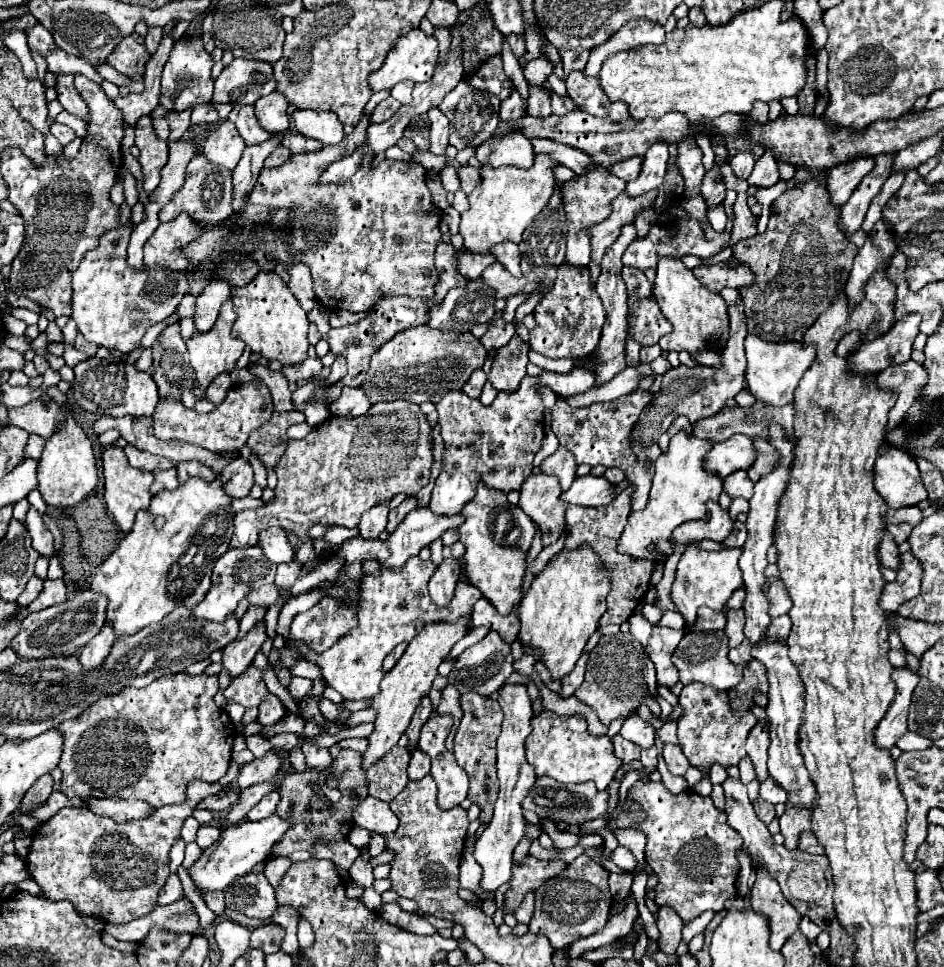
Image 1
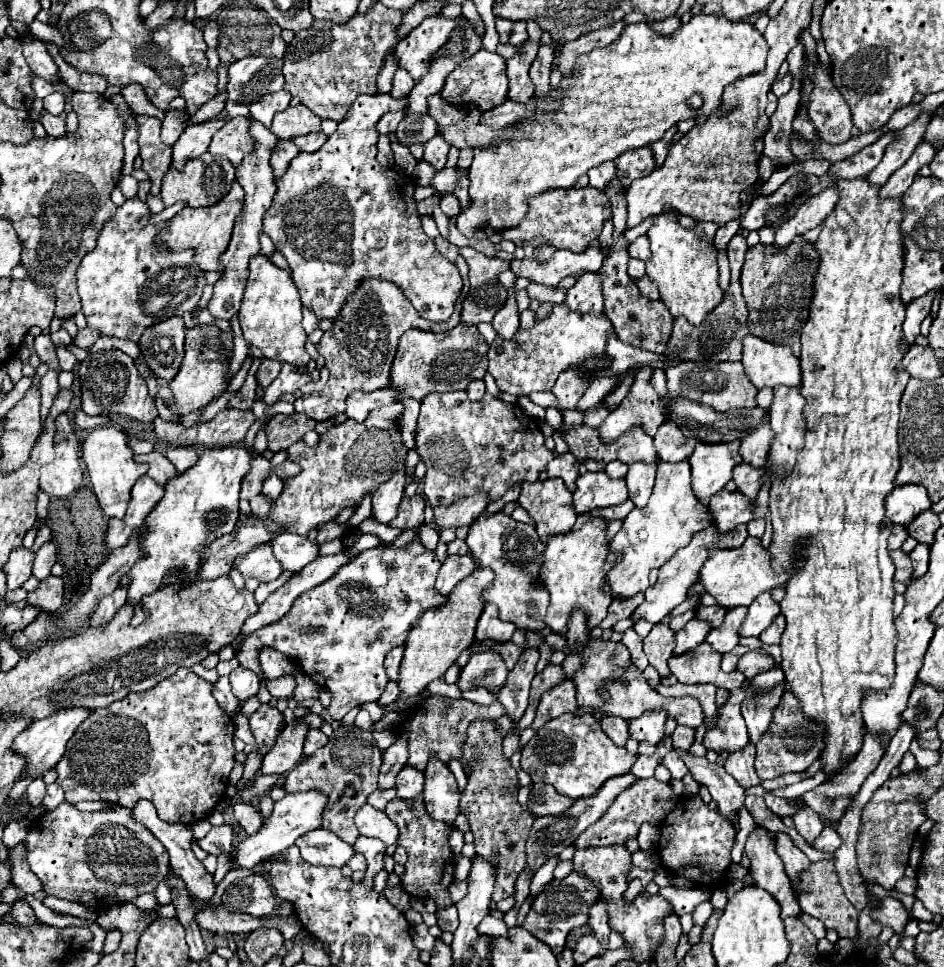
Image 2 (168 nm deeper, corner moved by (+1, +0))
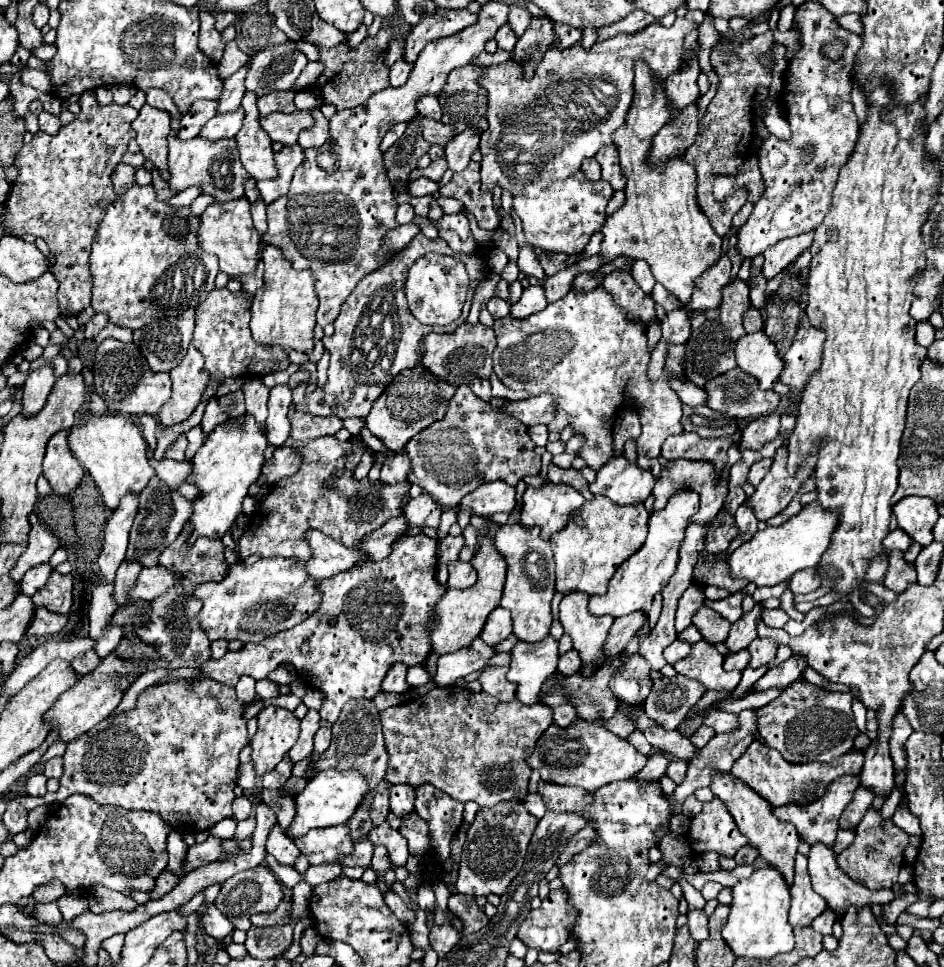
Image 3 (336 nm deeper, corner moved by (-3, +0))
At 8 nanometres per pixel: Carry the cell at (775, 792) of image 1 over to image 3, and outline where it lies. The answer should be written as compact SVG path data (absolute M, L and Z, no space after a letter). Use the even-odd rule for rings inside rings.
M842 776L840 780L834 780L834 784L828 786L826 796L822 796L820 800L808 804L808 806L798 806L798 804L788 804L788 808L774 808L774 814L778 816L778 820L782 822L790 822L796 826L798 836L802 840L806 840L810 846L822 842L824 846L832 848L834 840L836 840L836 832L838 832L838 818L842 814L842 810L850 804L852 800L852 792L860 786L858 776Z

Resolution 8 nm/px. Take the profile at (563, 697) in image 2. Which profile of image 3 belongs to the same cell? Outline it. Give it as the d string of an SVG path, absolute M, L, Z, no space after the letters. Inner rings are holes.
M454 684L454 686L446 686L446 688L434 686L422 696L416 696L416 698L404 702L404 704L388 708L388 710L380 712L380 720L382 720L382 726L384 726L386 752L388 752L388 768L386 768L386 776L384 776L386 782L390 782L390 784L410 784L410 786L432 784L438 790L442 790L448 796L452 796L454 800L460 800L460 802L470 802L472 800L480 808L492 808L492 806L496 806L498 802L504 802L504 800L524 800L524 796L528 794L528 778L530 778L532 768L526 764L526 758L534 752L536 740L542 736L542 732L552 724L552 712L548 712L548 708L544 708L542 704L524 706L518 700L512 700L510 704L500 704L498 700L492 700L492 696L488 696L486 692L478 692L476 694L476 692L472 692L472 690L464 688L464 686L460 688L460 686Z

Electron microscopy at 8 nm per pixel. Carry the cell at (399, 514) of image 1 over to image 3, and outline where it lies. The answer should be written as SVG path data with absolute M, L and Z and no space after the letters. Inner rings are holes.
M426 492L418 498L410 498L408 504L404 506L404 516L408 518L410 526L438 528L440 514L442 514L442 506L436 504L436 500L432 500L432 496L428 496Z

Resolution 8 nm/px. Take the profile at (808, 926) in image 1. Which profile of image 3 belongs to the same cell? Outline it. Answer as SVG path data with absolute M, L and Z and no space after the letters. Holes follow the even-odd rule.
M826 910L826 912L822 912L814 922L812 922L812 928L816 930L816 932L820 932L822 936L826 936L826 934L832 934L832 924L836 922L836 916L830 912L830 910Z

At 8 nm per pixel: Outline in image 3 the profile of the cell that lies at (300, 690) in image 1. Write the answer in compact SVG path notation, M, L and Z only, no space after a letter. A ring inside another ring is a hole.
M262 678L262 680L256 682L256 694L258 694L258 698L262 698L262 700L274 698L274 696L278 696L278 684Z

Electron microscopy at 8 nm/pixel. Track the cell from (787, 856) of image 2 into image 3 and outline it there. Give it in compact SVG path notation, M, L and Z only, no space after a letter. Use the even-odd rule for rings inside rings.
M796 856L796 874L794 884L790 888L792 904L788 922L792 926L810 926L816 916L820 916L826 910L826 900L812 890L808 868L806 868L806 856Z

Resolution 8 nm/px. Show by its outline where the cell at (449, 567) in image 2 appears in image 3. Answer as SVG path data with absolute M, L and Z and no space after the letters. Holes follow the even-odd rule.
M462 560L450 562L448 564L448 570L450 570L448 588L466 590L466 588L470 588L470 586L476 584L476 570L472 568L470 562L462 562Z

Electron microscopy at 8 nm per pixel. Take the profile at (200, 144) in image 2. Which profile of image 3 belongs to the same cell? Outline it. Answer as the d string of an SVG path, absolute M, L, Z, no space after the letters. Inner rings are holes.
M238 108L234 112L226 112L226 114L216 114L200 130L200 136L204 136L206 140L214 140L214 142L222 140L222 138L232 138L242 128L242 120L244 120L244 108Z

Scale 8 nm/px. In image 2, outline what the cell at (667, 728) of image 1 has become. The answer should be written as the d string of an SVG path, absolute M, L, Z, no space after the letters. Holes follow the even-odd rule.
M676 726L674 734L672 734L672 748L686 752L692 746L692 742L694 742L694 728Z

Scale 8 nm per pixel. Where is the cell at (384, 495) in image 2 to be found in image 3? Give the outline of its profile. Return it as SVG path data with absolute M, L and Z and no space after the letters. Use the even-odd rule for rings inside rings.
M398 450L394 456L386 458L386 462L382 466L380 480L384 484L400 484L400 482L406 482L408 470L410 470L408 454L404 454L404 450Z

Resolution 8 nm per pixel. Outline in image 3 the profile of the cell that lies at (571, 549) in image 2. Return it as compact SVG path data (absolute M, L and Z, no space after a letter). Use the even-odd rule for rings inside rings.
M594 496L594 500L584 502L580 516L586 528L578 528L574 522L570 522L550 540L556 562L556 590L562 594L572 590L580 590L590 596L604 594L616 568L642 548L650 514L642 502L620 506L604 496Z

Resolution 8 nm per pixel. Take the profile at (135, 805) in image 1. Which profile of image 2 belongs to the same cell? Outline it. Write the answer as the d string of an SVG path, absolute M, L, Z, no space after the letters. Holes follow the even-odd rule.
M140 800L134 808L132 808L132 816L134 820L142 822L148 830L150 830L168 850L170 868L172 868L176 876L180 876L186 884L186 890L200 898L200 900L210 900L214 894L216 894L216 884L214 884L214 876L208 873L202 862L194 856L192 850L190 850L190 842L192 842L192 828L190 826L184 826L184 824L172 824L172 822L164 822L158 817L158 812L148 800Z

